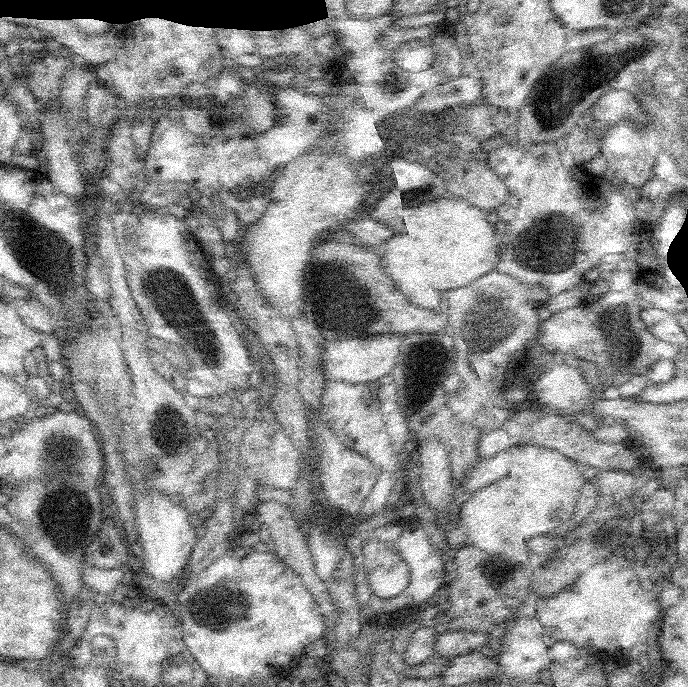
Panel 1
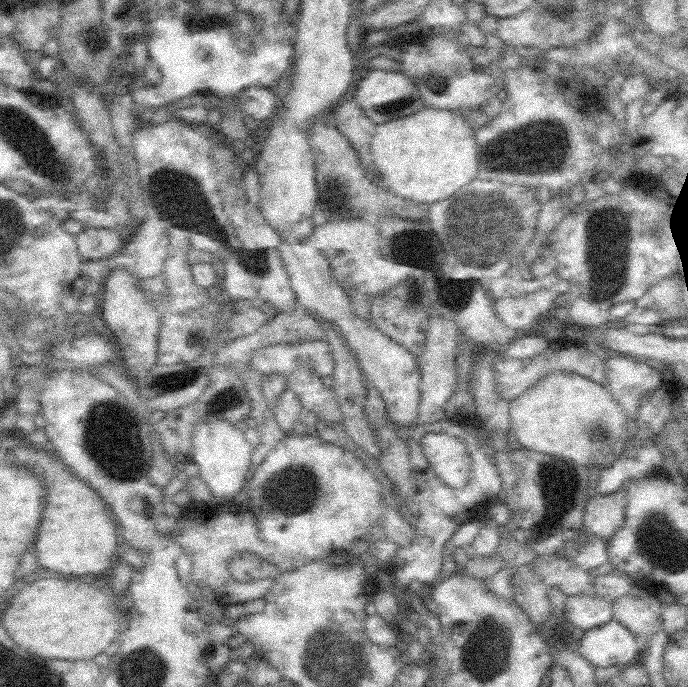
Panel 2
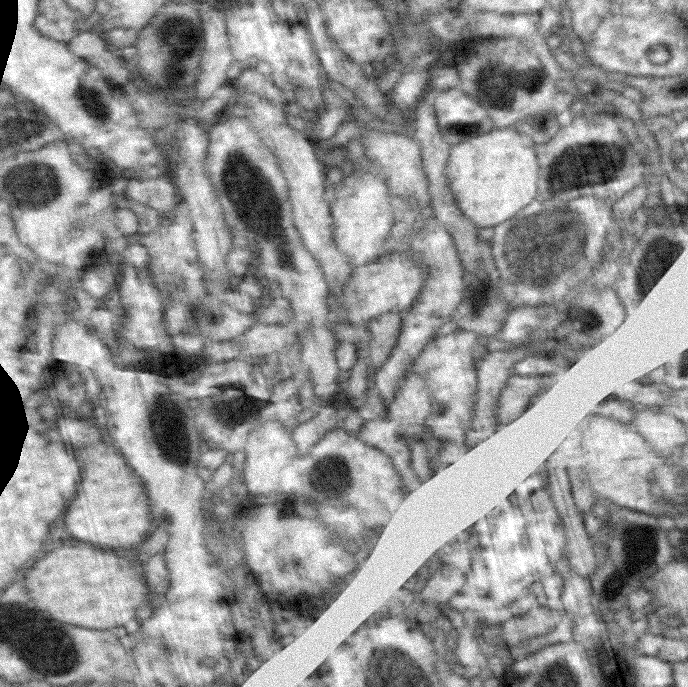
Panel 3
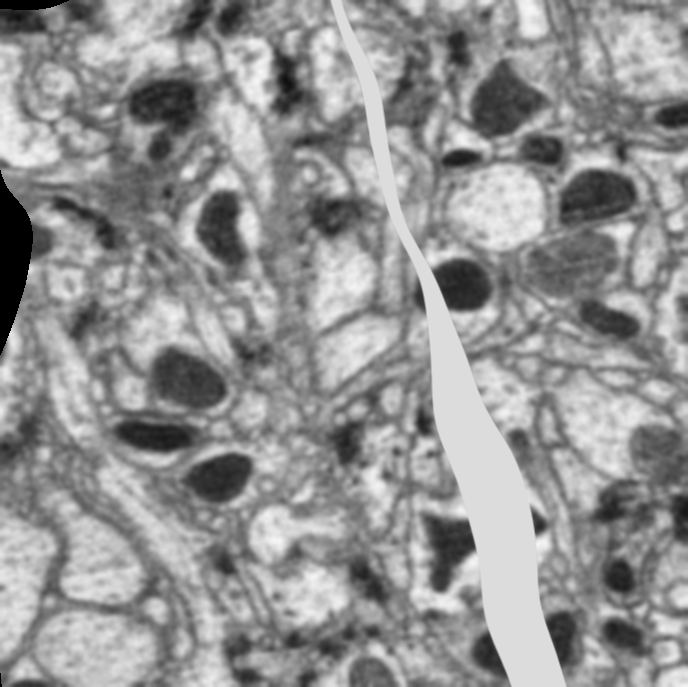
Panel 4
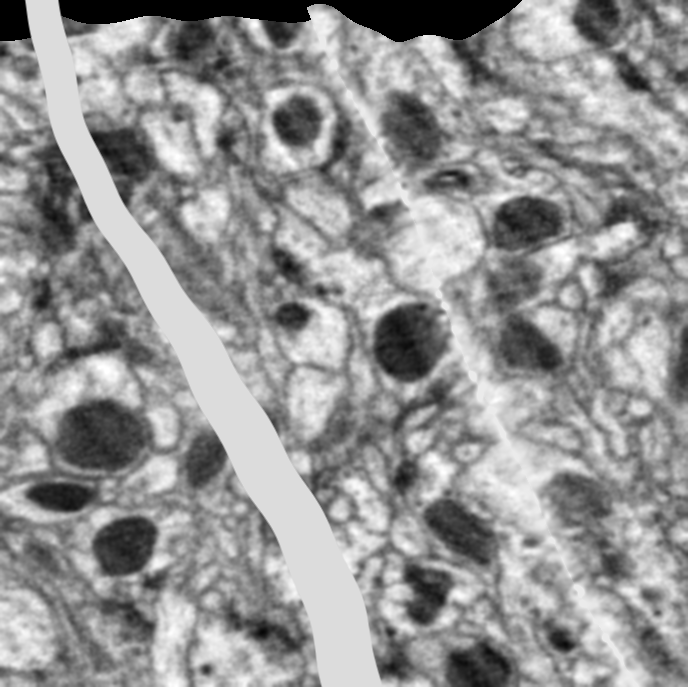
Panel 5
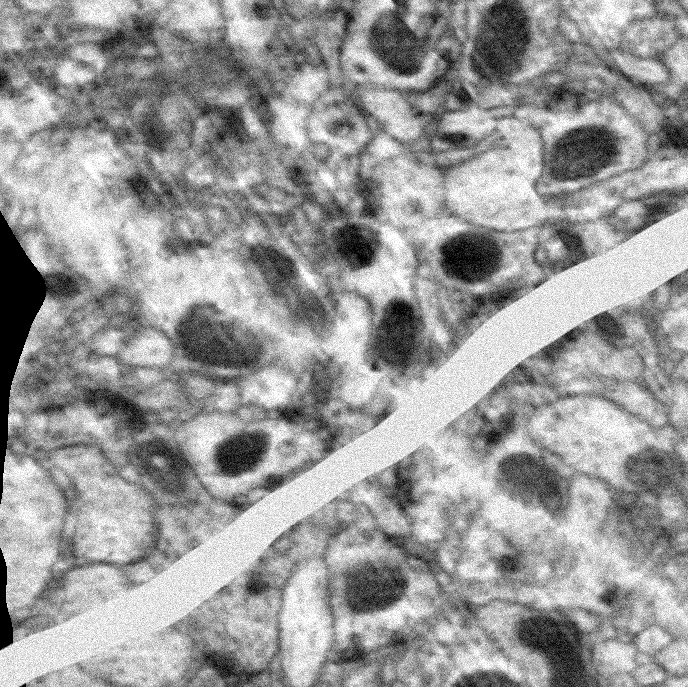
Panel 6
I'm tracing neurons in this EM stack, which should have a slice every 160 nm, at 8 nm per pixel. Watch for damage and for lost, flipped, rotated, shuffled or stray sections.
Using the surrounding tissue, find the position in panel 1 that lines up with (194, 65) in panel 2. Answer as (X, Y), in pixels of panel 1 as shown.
(177, 158)

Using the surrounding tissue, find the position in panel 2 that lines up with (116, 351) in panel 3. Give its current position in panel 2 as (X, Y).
(96, 374)

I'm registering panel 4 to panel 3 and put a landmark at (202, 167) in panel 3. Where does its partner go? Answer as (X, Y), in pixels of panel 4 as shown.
(186, 226)

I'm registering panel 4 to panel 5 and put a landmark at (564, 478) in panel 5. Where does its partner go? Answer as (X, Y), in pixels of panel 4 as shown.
(641, 423)

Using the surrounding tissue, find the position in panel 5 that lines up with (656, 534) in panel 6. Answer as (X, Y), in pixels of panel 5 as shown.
(579, 555)

